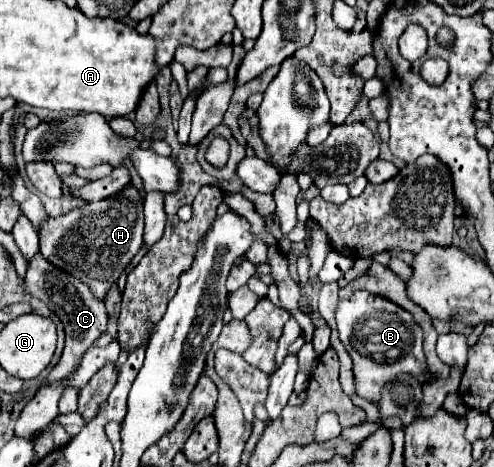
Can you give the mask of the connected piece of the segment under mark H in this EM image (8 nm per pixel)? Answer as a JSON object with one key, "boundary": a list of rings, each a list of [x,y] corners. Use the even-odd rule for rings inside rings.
{"boundary":[[[126,187],[110,199],[98,203],[86,203],[72,209],[68,215],[48,217],[38,229],[40,253],[54,267],[74,275],[90,287],[90,291],[104,301],[110,287],[118,281],[122,271],[128,267],[132,257],[142,247],[144,231],[144,195],[134,187]]]}

